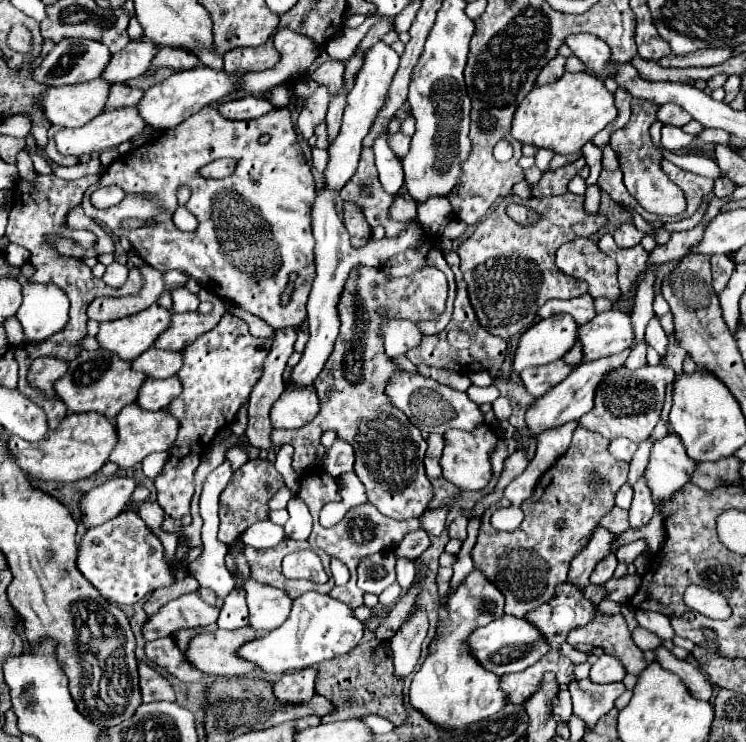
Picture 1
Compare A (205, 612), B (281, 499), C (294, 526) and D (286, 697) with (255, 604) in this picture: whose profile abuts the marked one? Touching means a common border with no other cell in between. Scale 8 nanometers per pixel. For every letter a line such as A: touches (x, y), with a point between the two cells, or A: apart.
A: apart
B: apart
C: apart
D: apart

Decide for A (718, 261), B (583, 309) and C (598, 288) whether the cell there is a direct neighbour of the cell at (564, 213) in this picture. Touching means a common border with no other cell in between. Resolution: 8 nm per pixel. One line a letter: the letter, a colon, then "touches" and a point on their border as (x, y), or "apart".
A: apart
B: touches (559, 298)
C: touches (568, 274)

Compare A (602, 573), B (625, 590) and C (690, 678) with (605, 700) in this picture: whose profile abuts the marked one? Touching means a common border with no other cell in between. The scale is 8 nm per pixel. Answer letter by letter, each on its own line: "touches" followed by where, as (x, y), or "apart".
A: apart
B: apart
C: apart

